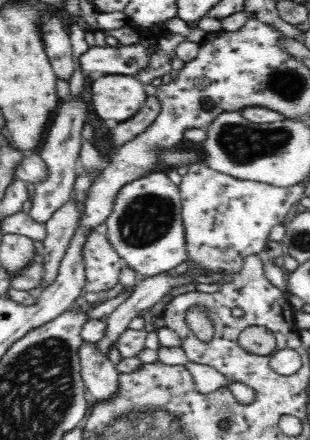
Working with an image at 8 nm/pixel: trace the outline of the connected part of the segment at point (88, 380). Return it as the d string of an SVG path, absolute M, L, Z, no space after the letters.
M86 342L78 350L81 376L92 400L103 400L118 389L119 372L98 344Z

